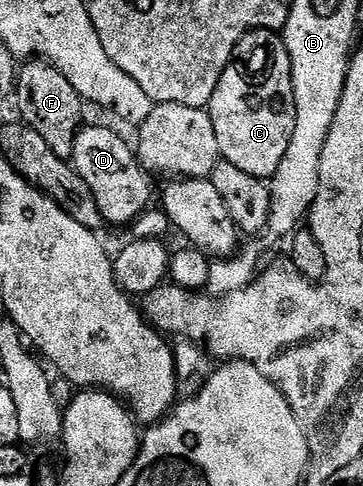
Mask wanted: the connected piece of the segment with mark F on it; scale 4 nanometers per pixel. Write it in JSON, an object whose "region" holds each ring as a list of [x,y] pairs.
{"region":[[[34,58],[21,65],[16,76],[16,100],[18,96],[18,112],[21,123],[28,125],[48,147],[52,154],[56,154],[61,160],[69,161],[74,154],[76,138],[83,127],[82,107],[84,101],[82,95],[60,74],[60,70],[53,64],[41,59]]]}

